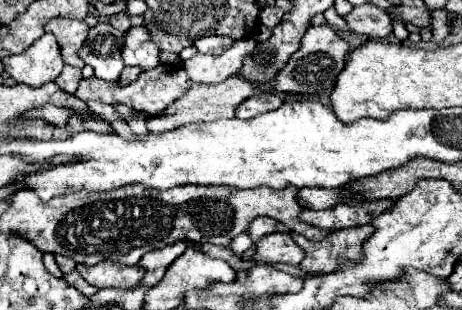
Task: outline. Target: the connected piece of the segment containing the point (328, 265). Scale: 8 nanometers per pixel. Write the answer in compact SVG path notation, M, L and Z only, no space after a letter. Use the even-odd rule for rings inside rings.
M362 225L352 229L330 231L322 241L310 241L304 235L294 233L294 243L306 253L300 269L304 273L326 273L336 269L336 257L344 255L346 259L360 259L362 245L374 233L374 225Z

